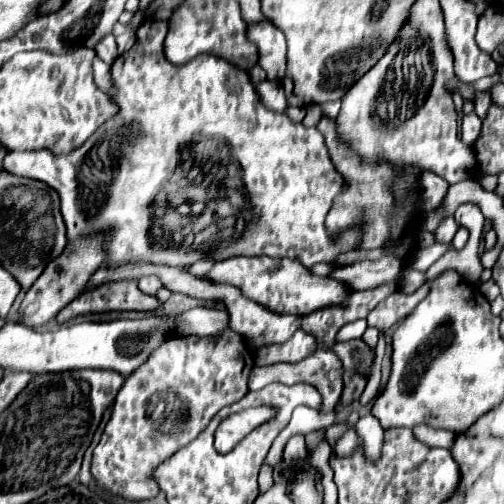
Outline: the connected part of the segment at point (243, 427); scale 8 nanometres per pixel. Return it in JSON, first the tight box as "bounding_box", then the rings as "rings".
{"bounding_box":[221,407,275,431],"rings":[[[255,407],[255,409],[235,413],[227,421],[221,423],[221,431],[251,431],[251,429],[267,423],[271,419],[273,411],[275,411],[273,407]]]}

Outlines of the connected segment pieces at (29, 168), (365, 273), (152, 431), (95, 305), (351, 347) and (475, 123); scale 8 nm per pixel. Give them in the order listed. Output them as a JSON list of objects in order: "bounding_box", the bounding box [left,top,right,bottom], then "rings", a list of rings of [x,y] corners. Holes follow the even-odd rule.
[{"bounding_box":[3,17,359,269],"rings":[[[149,17],[149,19],[145,19],[145,21],[143,21],[143,23],[141,23],[141,25],[139,25],[139,29],[137,29],[137,41],[135,41],[135,45],[133,45],[133,47],[131,47],[131,49],[129,49],[129,51],[127,51],[127,53],[123,53],[123,55],[121,55],[121,57],[119,57],[119,59],[117,59],[117,61],[115,61],[115,63],[113,63],[113,67],[111,67],[111,75],[113,75],[113,81],[115,81],[115,89],[117,89],[117,97],[115,97],[115,99],[113,99],[113,101],[115,101],[115,103],[117,103],[117,105],[119,105],[119,113],[117,113],[117,115],[115,115],[115,117],[113,117],[113,119],[109,119],[109,121],[107,121],[107,123],[105,123],[105,125],[103,125],[103,127],[101,127],[101,129],[99,129],[99,131],[97,131],[97,133],[95,133],[95,135],[93,135],[93,137],[91,137],[91,139],[89,139],[89,141],[87,141],[87,143],[85,143],[85,145],[83,145],[83,147],[79,147],[79,149],[77,149],[77,151],[73,151],[73,153],[69,153],[69,155],[59,155],[59,157],[57,157],[57,155],[53,155],[53,153],[51,153],[51,151],[23,151],[23,153],[17,153],[17,155],[7,155],[7,157],[5,157],[5,161],[3,161],[3,167],[5,167],[5,169],[7,169],[7,171],[9,171],[9,173],[13,173],[13,175],[17,175],[17,177],[27,177],[27,179],[35,179],[35,181],[41,181],[41,183],[45,183],[45,185],[47,185],[47,187],[51,187],[51,189],[53,189],[53,191],[57,191],[57,193],[59,193],[59,199],[61,199],[61,215],[63,215],[63,219],[65,219],[65,225],[67,225],[67,239],[75,239],[75,237],[87,237],[87,235],[105,235],[105,237],[107,237],[107,249],[109,249],[109,259],[111,259],[111,261],[115,261],[115,263],[121,263],[121,261],[131,261],[131,259],[133,259],[133,261],[135,261],[135,259],[137,259],[137,261],[149,261],[149,263],[161,263],[161,265],[173,265],[173,267],[189,267],[189,265],[193,265],[193,263],[195,263],[195,261],[197,261],[197,259],[199,259],[199,257],[203,257],[203,255],[207,255],[207,253],[209,253],[209,255],[215,255],[215,257],[217,257],[217,259],[219,259],[219,261],[223,261],[223,259],[229,259],[229,257],[237,257],[237,255],[263,255],[263,253],[265,253],[265,255],[271,255],[271,257],[291,257],[291,259],[295,259],[295,257],[297,257],[297,259],[299,259],[299,263],[303,263],[303,267],[307,267],[307,269],[309,269],[309,267],[313,267],[313,265],[315,265],[315,263],[319,263],[319,261],[323,261],[323,263],[331,263],[331,261],[333,261],[333,259],[335,259],[335,257],[337,257],[337,255],[341,255],[341,253],[345,253],[345,251],[351,251],[351,249],[355,249],[355,245],[357,245],[357,241],[359,241],[359,231],[357,231],[357,227],[353,227],[353,229],[347,229],[347,231],[343,231],[343,233],[341,233],[341,235],[339,235],[339,237],[335,237],[335,239],[331,239],[331,237],[329,237],[329,235],[327,235],[327,231],[325,231],[325,217],[327,217],[327,213],[329,213],[329,209],[331,209],[331,203],[333,203],[333,199],[335,199],[335,195],[337,195],[337,193],[341,193],[341,189],[343,189],[343,179],[341,179],[341,175],[339,175],[339,173],[337,173],[337,171],[335,171],[335,167],[333,167],[333,163],[331,163],[331,157],[329,157],[329,151],[327,151],[327,145],[325,145],[325,139],[323,139],[323,135],[321,135],[321,133],[319,133],[319,131],[317,131],[317,129],[315,129],[315,127],[311,127],[311,129],[307,129],[307,127],[303,127],[303,125],[301,125],[301,123],[293,123],[293,121],[291,121],[291,119],[289,119],[289,117],[287,117],[287,115],[281,115],[281,113],[275,113],[275,111],[269,111],[269,109],[267,109],[267,107],[265,107],[265,105],[263,105],[263,103],[261,103],[261,99],[259,99],[259,95],[257,95],[257,91],[255,91],[255,87],[253,87],[253,83],[251,83],[251,79],[249,79],[249,75],[247,75],[247,71],[243,71],[243,69],[239,69],[239,67],[233,67],[233,65],[231,65],[231,63],[227,63],[227,61],[225,61],[225,59],[221,59],[221,57],[215,57],[215,55],[199,55],[199,57],[195,57],[195,59],[193,59],[193,61],[189,61],[189,63],[185,63],[185,67],[175,67],[175,65],[171,65],[171,63],[169,63],[169,61],[167,61],[167,59],[165,59],[165,57],[163,57],[163,39],[165,39],[165,36],[166,36],[166,34],[167,34],[167,32],[168,32],[168,24],[167,24],[167,23],[165,23],[165,21],[159,21],[159,19],[153,19],[153,17]],[[195,135],[211,135],[211,137],[221,137],[221,139],[223,139],[223,143],[227,143],[227,147],[231,147],[231,157],[233,157],[233,159],[235,159],[235,161],[237,161],[237,165],[239,165],[239,169],[241,169],[241,171],[243,171],[243,183],[241,183],[241,185],[243,185],[243,187],[247,187],[247,207],[239,207],[239,209],[237,209],[237,207],[231,207],[231,211],[227,211],[227,213],[231,213],[231,217],[223,217],[223,219],[211,219],[211,221],[209,221],[209,219],[205,219],[205,221],[203,221],[203,219],[195,219],[195,215],[193,215],[193,213],[189,213],[189,211],[185,211],[185,209],[183,209],[183,211],[179,211],[179,209],[175,209],[175,207],[173,207],[173,205],[171,205],[171,203],[169,203],[169,199],[167,199],[167,187],[169,187],[169,185],[171,185],[171,181],[173,181],[173,175],[171,175],[171,171],[179,171],[179,167],[183,167],[183,165],[185,165],[185,161],[189,161],[189,159],[193,159],[193,163],[195,163],[195,161],[201,161],[201,155],[199,155],[199,153],[197,153],[197,155],[195,155],[195,151],[193,151],[193,143],[191,143],[191,139],[195,139]],[[161,207],[163,207],[163,209],[167,209],[167,211],[165,211],[165,213],[167,213],[167,215],[171,215],[171,217],[173,217],[173,219],[177,219],[177,221],[165,221],[165,219],[163,219],[163,217],[161,217],[161,219],[159,219],[159,217],[157,217],[157,215],[159,215],[159,213],[157,213],[157,209],[161,209]]]},{"bounding_box":[331,257,403,291],"rings":[[[383,257],[379,261],[357,259],[353,263],[335,267],[331,279],[339,279],[341,283],[351,283],[355,291],[377,287],[385,281],[399,279],[403,273],[403,261],[397,257]]]},{"bounding_box":[91,333,253,501],"rings":[[[229,333],[219,339],[199,339],[189,335],[177,341],[167,341],[145,365],[127,377],[115,399],[101,441],[93,451],[91,475],[97,485],[131,501],[155,497],[159,493],[157,483],[151,479],[155,467],[179,451],[179,447],[191,443],[219,409],[239,401],[247,393],[253,355],[245,349],[243,339],[231,341],[227,335]],[[157,407],[173,407],[173,415],[169,411],[159,411]]]},{"bounding_box":[57,281,159,323],"rings":[[[119,281],[105,283],[81,293],[63,311],[59,311],[57,321],[65,323],[73,317],[99,311],[153,311],[155,307],[159,307],[159,301],[151,295],[141,293],[137,281]]]},{"bounding_box":[333,339,373,373],"rings":[[[353,339],[347,343],[335,343],[333,351],[339,355],[345,369],[369,373],[371,363],[373,363],[373,351],[361,339]]]},{"bounding_box":[461,113,481,147],"rings":[[[475,113],[465,115],[463,125],[461,125],[461,139],[471,147],[475,139],[479,137],[479,133],[481,133],[481,119]]]}]

